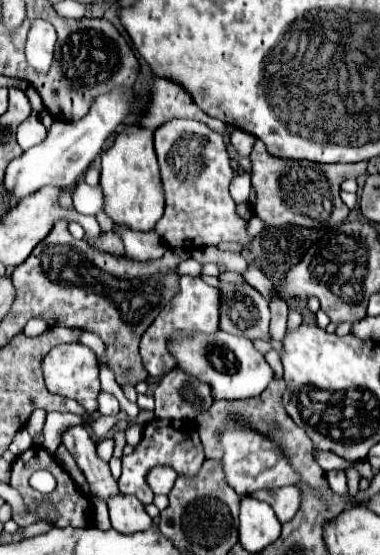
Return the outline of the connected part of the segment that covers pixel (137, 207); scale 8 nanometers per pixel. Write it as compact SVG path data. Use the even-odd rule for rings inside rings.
M124 125L124 129L116 133L112 145L102 151L100 185L106 195L104 213L112 217L114 223L124 223L136 231L154 229L164 211L164 193L152 135L154 131L146 127Z

